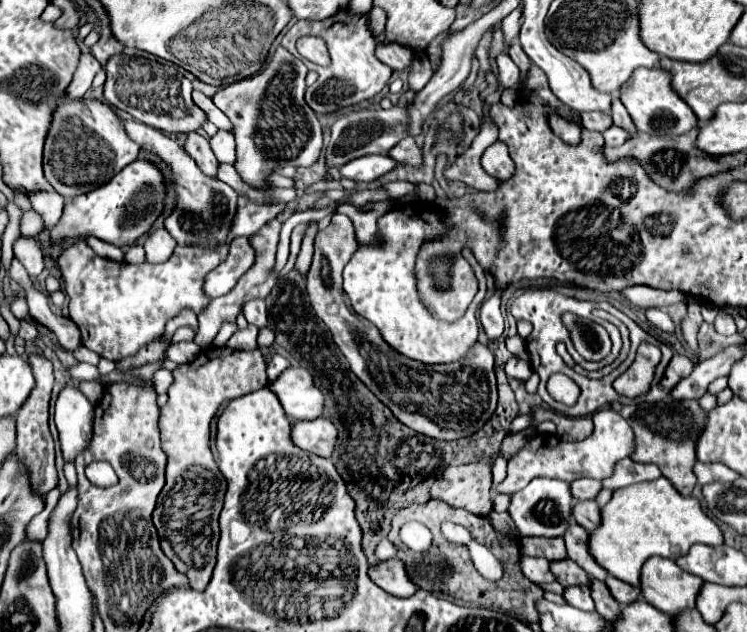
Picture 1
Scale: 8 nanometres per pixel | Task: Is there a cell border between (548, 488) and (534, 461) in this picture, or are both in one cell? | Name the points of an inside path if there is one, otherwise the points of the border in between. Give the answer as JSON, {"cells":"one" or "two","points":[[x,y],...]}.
{"cells":"two","points":[[511,496],[522,491],[533,479],[539,477],[560,479],[570,484]]}

